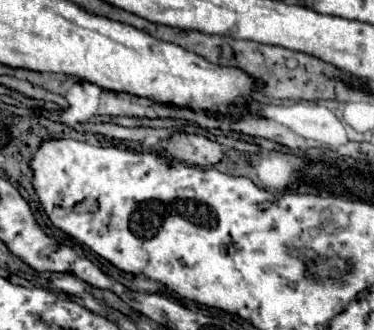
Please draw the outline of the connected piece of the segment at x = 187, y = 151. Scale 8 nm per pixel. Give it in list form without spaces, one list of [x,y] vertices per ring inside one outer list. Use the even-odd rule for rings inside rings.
[[[173,133],[165,143],[165,151],[189,165],[199,165],[199,167],[213,167],[223,159],[221,145],[207,139],[205,135],[195,135],[195,133]]]

